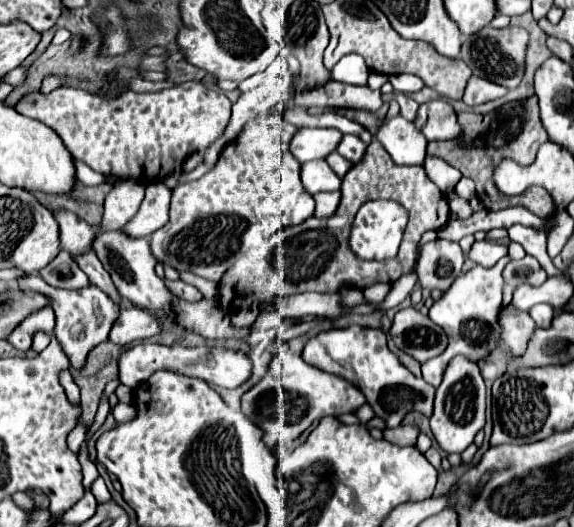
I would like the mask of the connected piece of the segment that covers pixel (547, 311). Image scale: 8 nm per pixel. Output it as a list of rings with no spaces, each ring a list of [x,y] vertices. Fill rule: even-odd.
[[[535,305],[531,311],[529,311],[529,315],[533,317],[533,321],[535,321],[535,325],[537,327],[549,327],[551,325],[551,319],[553,319],[553,307],[551,305]]]

